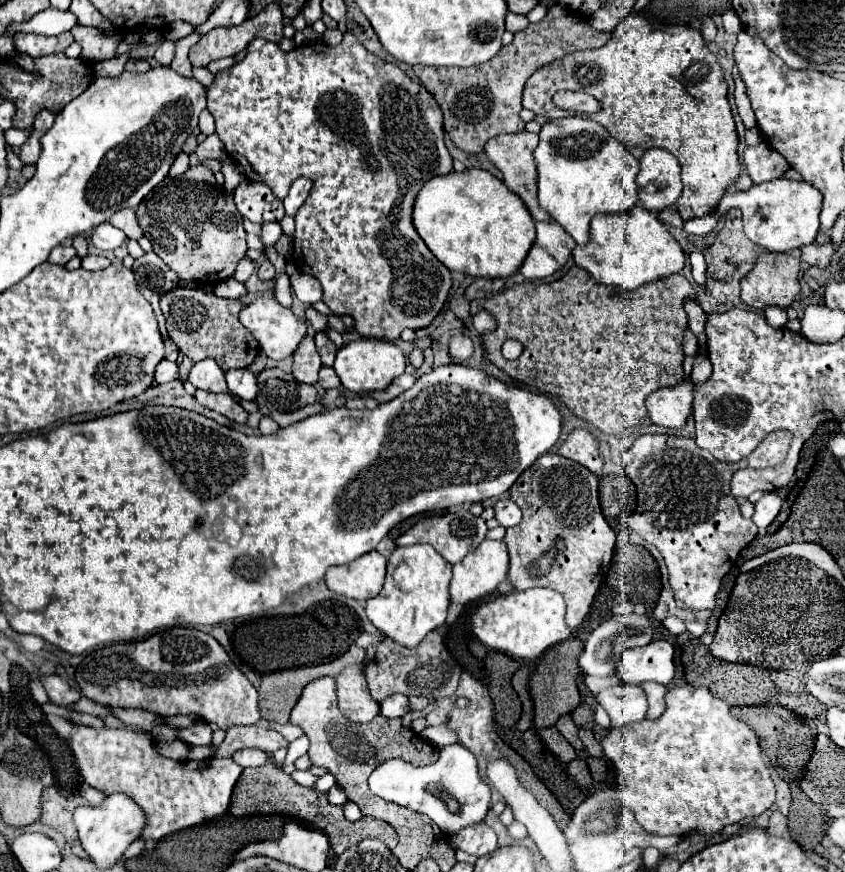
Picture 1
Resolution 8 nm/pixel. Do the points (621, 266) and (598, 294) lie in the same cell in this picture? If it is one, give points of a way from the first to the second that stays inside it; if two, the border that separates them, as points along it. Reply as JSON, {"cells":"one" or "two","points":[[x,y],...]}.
{"cells":"two","points":[[575,266],[587,271],[598,283],[618,286],[627,290],[634,290],[643,284],[681,273]]}

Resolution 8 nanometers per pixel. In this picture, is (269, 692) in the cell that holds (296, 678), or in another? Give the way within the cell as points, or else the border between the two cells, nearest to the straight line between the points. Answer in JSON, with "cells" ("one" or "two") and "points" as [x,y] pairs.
{"cells":"one","points":[[282,689]]}

